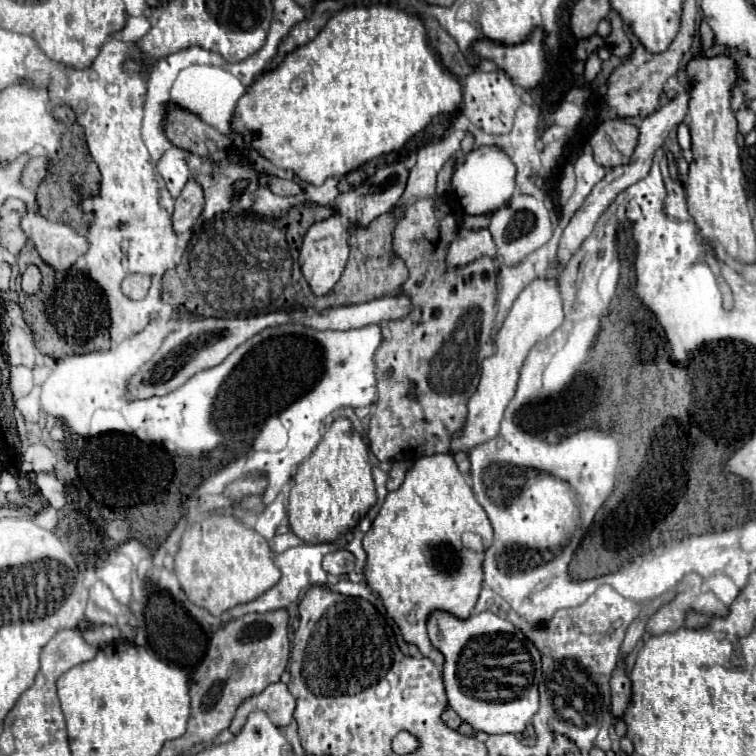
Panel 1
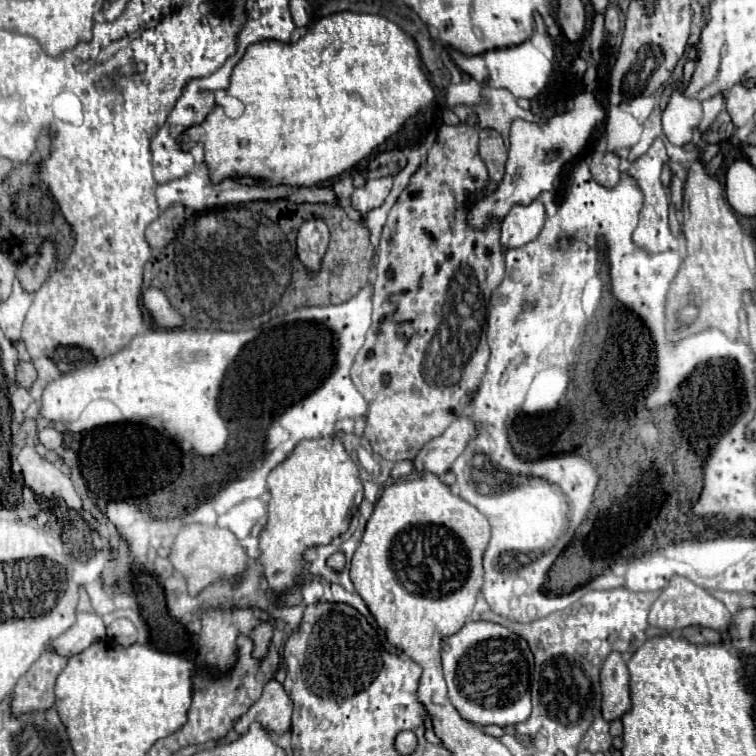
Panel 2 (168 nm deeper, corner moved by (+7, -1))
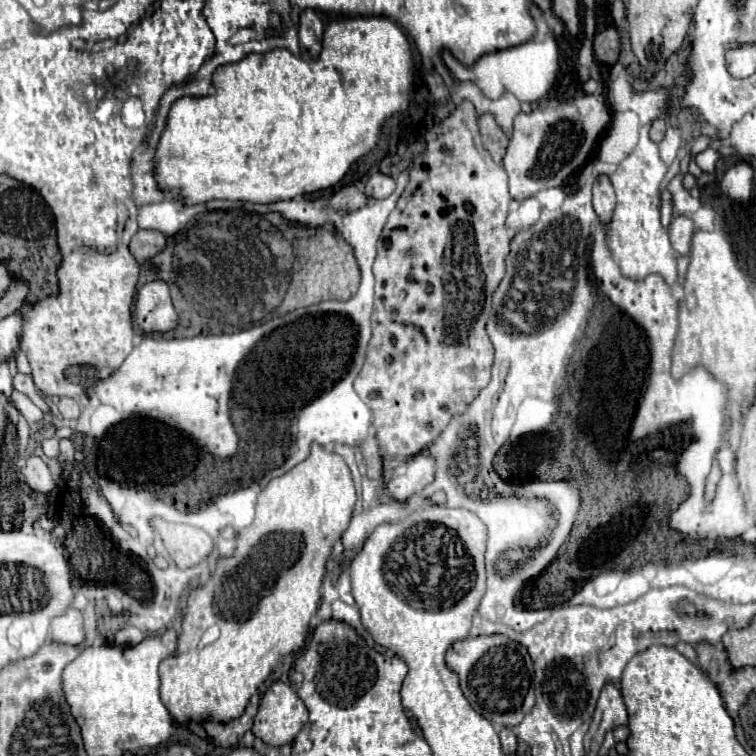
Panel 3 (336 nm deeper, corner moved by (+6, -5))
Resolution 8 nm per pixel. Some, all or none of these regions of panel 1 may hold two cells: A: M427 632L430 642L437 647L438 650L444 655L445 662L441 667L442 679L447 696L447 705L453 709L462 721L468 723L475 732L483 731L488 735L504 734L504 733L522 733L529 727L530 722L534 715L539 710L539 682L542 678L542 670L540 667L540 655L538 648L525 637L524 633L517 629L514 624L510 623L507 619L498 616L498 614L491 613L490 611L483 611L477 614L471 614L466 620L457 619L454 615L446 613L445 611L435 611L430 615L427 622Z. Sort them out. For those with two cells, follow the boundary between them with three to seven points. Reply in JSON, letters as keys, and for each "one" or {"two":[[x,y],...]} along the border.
{"A":"one"}

